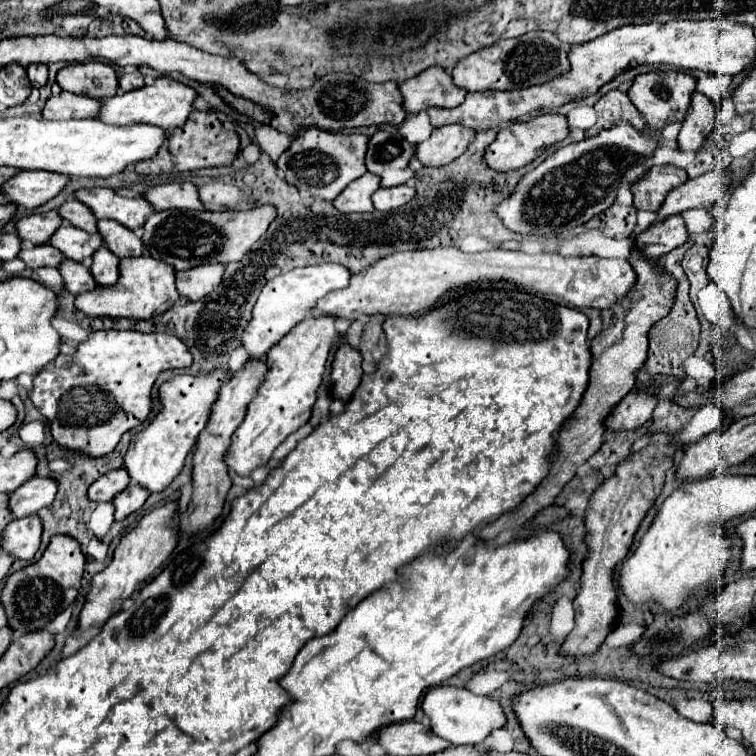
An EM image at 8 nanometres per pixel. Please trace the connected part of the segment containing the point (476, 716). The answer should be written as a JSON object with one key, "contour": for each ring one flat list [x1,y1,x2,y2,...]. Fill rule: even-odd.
{"contour":[[436,686,428,690,428,694,422,700,422,710,430,716,432,732,448,740,452,746,476,746,484,742,492,730,504,728,508,722,496,698,478,696,466,688,456,688,456,686]]}

